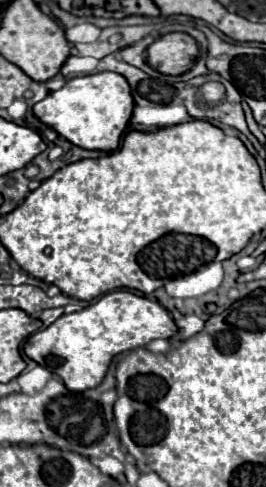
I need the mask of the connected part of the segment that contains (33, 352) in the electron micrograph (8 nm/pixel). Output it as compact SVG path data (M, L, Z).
M110 291L82 311L62 315L50 327L36 331L24 343L24 353L38 365L56 373L72 391L100 385L114 355L144 347L152 339L170 339L178 331L170 313L156 301L130 291Z

